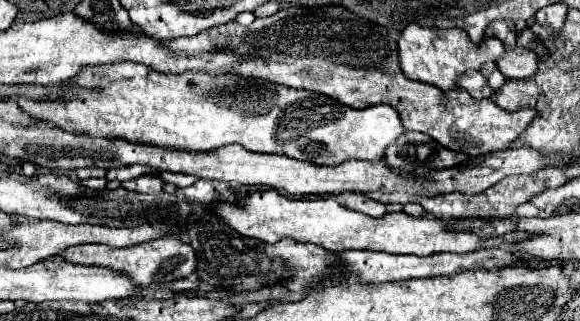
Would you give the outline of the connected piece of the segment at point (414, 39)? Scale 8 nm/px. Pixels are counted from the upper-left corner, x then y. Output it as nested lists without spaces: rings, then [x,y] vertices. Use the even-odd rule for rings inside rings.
[[[409,23],[399,37],[399,63],[401,71],[413,79],[423,81],[429,85],[435,85],[443,91],[449,91],[455,87],[455,77],[469,71],[469,69],[481,69],[483,63],[495,61],[505,53],[503,43],[495,37],[489,37],[475,45],[469,35],[465,35],[463,29],[435,29],[435,27],[421,27],[417,23]]]

